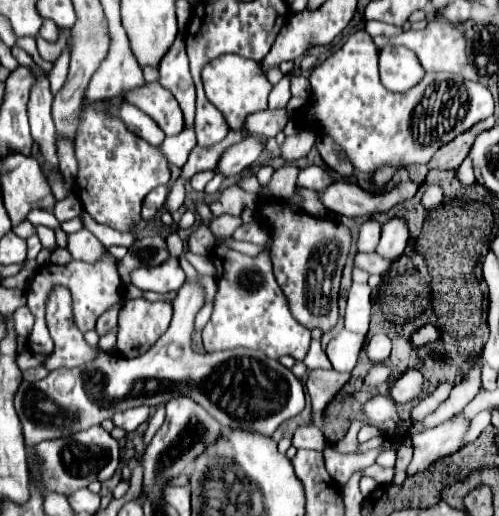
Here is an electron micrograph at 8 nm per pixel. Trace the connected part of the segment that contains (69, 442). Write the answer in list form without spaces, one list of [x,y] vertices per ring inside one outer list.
[[[92,426],[84,432],[76,432],[72,436],[56,440],[44,440],[36,446],[36,450],[44,462],[42,468],[48,488],[66,496],[72,494],[76,488],[88,486],[94,480],[98,482],[108,480],[120,464],[120,446],[102,426]]]

